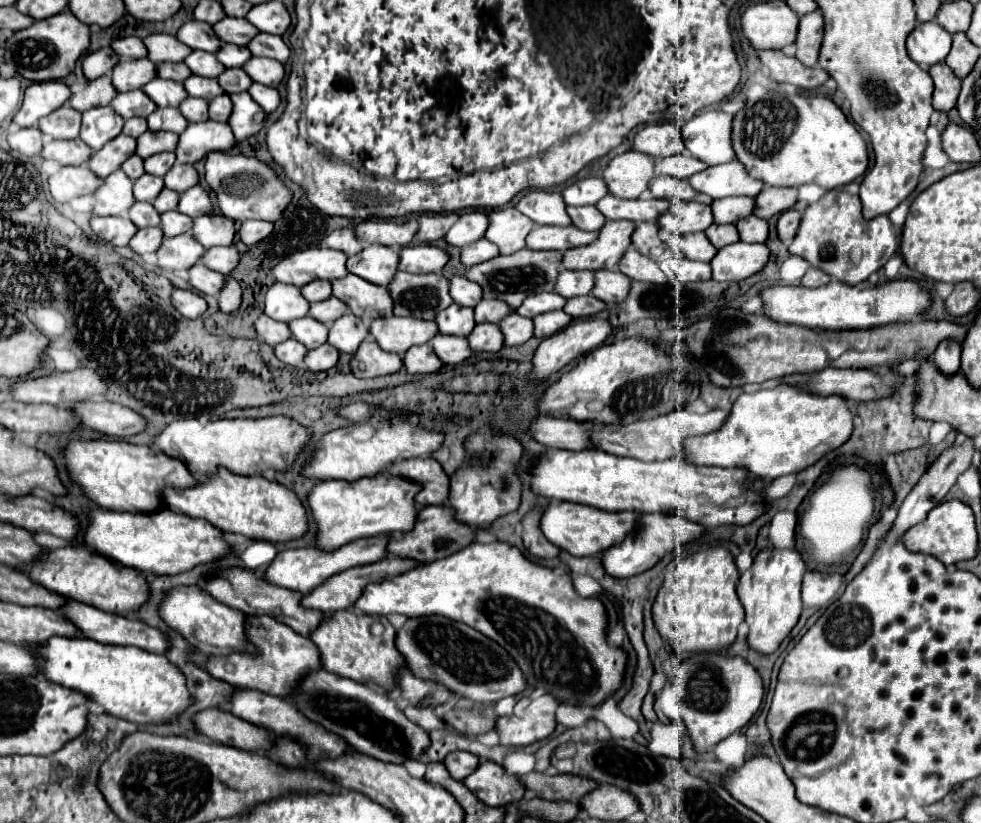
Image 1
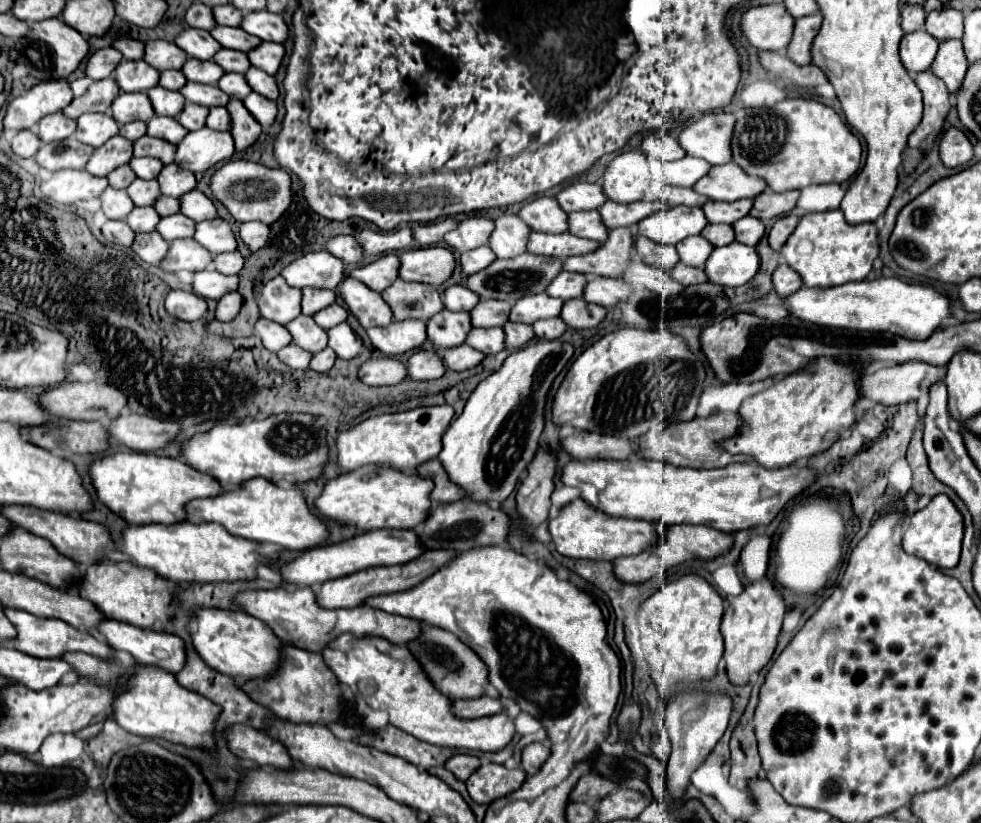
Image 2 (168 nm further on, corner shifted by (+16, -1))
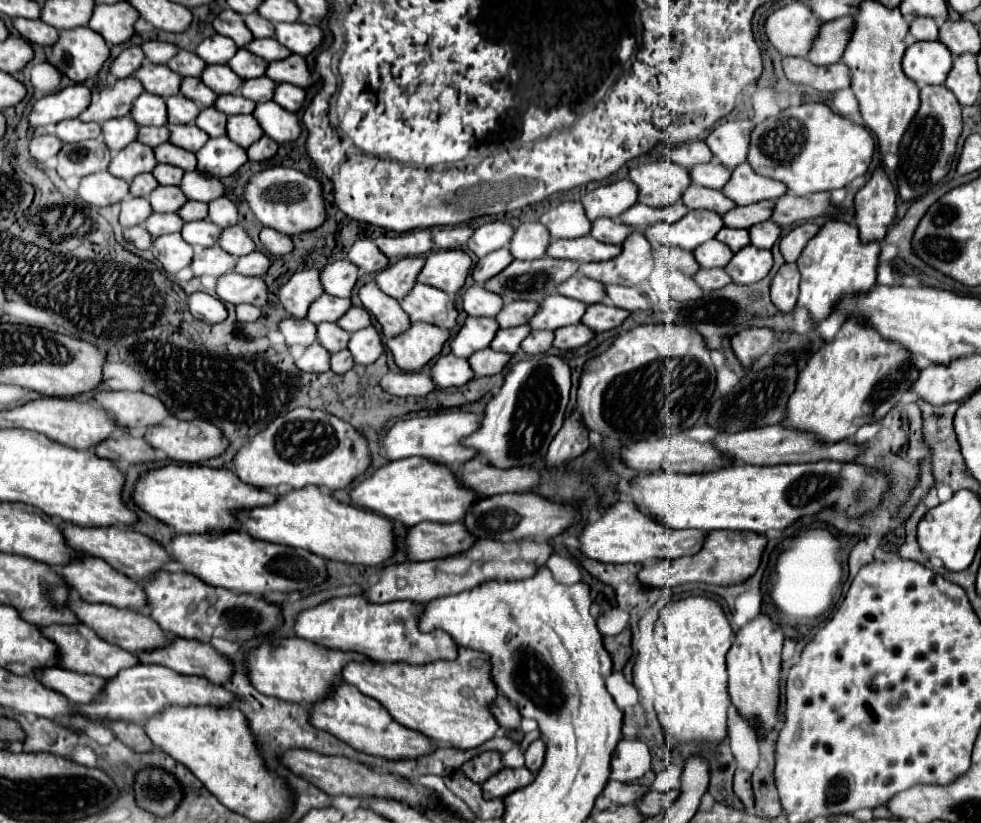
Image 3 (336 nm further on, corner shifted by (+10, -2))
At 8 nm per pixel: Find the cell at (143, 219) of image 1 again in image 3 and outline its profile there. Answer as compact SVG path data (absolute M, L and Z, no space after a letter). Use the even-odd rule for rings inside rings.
M166 213L166 215L150 215L150 219L146 221L146 229L150 231L150 235L158 237L158 235L166 235L166 233L180 233L184 227L184 221L180 219L178 213Z

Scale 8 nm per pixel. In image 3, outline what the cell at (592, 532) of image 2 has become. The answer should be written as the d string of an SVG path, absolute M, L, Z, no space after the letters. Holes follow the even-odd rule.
M616 503L608 513L596 521L588 523L580 535L580 551L602 563L644 563L646 559L678 559L684 555L696 555L706 539L706 531L700 529L672 529L650 515L642 515L640 507L634 503Z

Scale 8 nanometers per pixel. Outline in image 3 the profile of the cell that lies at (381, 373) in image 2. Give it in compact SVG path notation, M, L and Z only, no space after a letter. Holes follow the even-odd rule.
M388 373L380 381L382 389L396 397L426 397L436 389L436 383L426 373Z

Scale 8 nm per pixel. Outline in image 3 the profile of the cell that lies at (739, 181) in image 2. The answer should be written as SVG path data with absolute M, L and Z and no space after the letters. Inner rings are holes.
M748 163L738 165L732 171L730 183L722 189L722 193L734 199L738 205L752 205L764 199L778 199L786 191L788 189L784 183L754 173L754 169Z

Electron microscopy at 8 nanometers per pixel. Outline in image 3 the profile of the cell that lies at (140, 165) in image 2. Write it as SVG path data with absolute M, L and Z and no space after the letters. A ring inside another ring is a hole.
M158 165L154 169L154 177L158 179L160 185L180 185L184 171L180 167L174 167L174 165Z

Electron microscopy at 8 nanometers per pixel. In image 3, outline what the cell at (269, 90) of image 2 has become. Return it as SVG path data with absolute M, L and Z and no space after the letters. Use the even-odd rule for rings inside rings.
M280 83L274 93L274 101L292 113L296 113L302 107L304 99L306 99L306 91L302 87L296 87L290 83Z

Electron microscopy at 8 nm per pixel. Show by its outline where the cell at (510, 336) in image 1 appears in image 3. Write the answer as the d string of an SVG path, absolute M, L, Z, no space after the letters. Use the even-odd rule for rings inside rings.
M532 331L524 341L522 341L522 351L526 355L542 355L552 349L554 333L550 331Z

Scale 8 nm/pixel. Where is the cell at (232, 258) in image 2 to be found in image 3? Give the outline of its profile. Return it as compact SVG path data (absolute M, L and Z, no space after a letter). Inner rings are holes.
M254 251L250 255L240 257L234 271L242 273L242 275L258 275L258 277L262 277L270 269L270 265L272 265L272 261L266 255L262 255L260 251Z

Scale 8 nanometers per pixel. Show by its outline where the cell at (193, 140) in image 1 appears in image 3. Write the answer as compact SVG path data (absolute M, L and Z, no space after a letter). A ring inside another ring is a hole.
M228 137L210 139L206 147L196 153L196 157L198 171L208 173L212 177L230 177L248 161L246 149L238 147Z

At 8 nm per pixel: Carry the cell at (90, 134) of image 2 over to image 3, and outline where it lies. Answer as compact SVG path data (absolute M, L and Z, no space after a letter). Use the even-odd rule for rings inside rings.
M130 117L110 119L108 123L102 125L102 135L104 135L104 143L110 147L110 151L118 153L118 151L122 151L122 147L136 141L138 125Z

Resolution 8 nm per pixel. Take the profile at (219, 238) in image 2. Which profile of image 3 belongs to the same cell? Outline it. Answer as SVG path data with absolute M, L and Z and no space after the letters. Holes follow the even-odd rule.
M240 225L224 229L222 239L220 239L220 247L224 251L228 251L230 255L234 255L234 257L248 255L248 253L252 253L256 249L254 241L248 237L248 233Z

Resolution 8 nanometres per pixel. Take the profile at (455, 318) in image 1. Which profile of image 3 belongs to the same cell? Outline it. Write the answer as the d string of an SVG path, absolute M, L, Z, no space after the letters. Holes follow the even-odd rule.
M468 317L464 327L458 331L458 335L450 343L452 353L456 357L468 359L474 351L490 347L490 343L496 337L498 329L500 327L498 327L496 319L484 319L484 317L482 319L474 319L474 317Z

